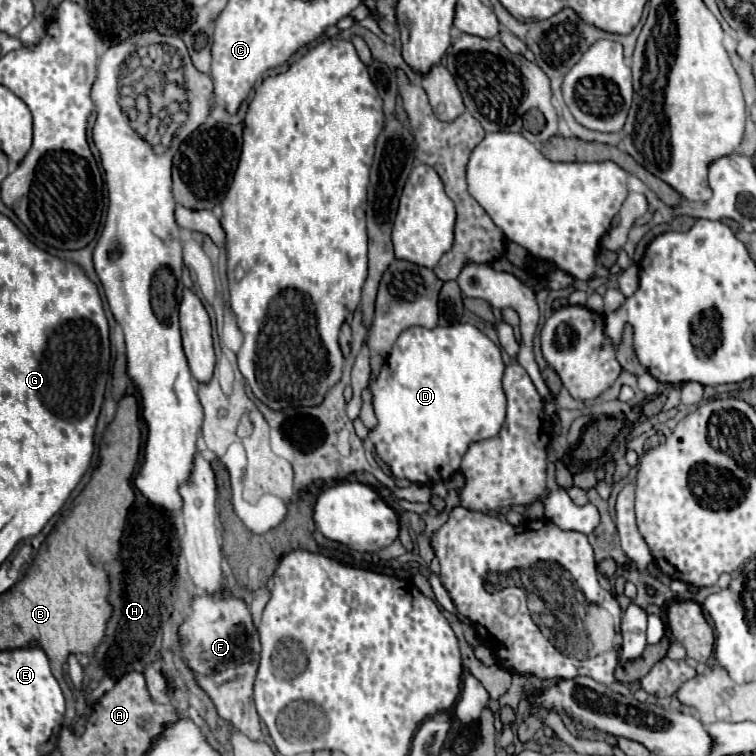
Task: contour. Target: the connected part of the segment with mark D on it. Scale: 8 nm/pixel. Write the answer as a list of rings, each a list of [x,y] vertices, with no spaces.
[[[459,323],[435,329],[405,329],[395,341],[379,377],[371,383],[377,425],[369,431],[367,439],[375,445],[377,455],[389,465],[393,477],[421,485],[449,481],[451,475],[459,471],[459,463],[471,443],[495,437],[505,423],[505,393],[501,389],[503,371],[505,363],[501,349],[475,325]]]

